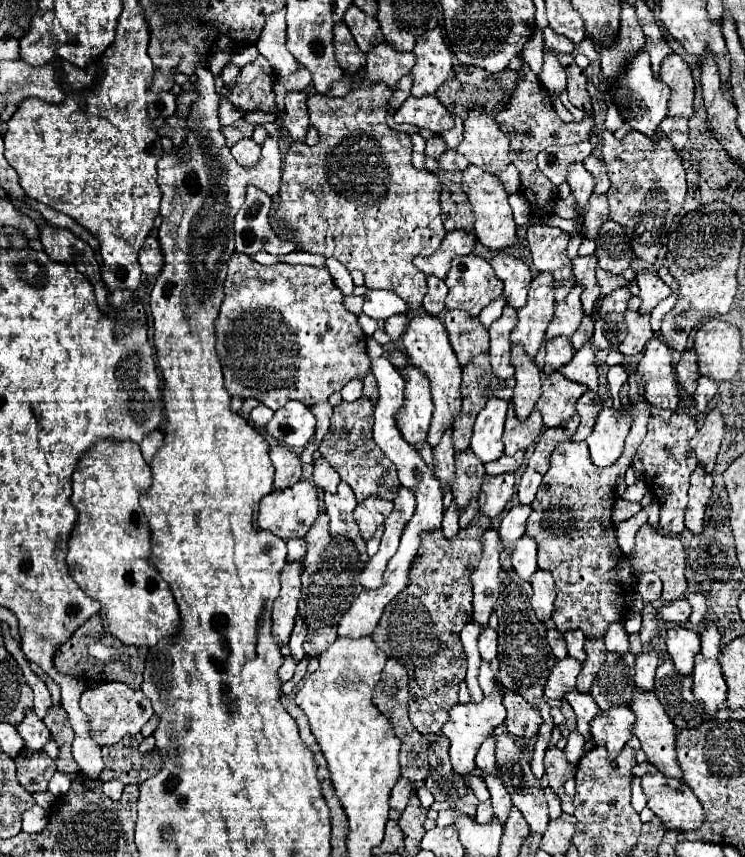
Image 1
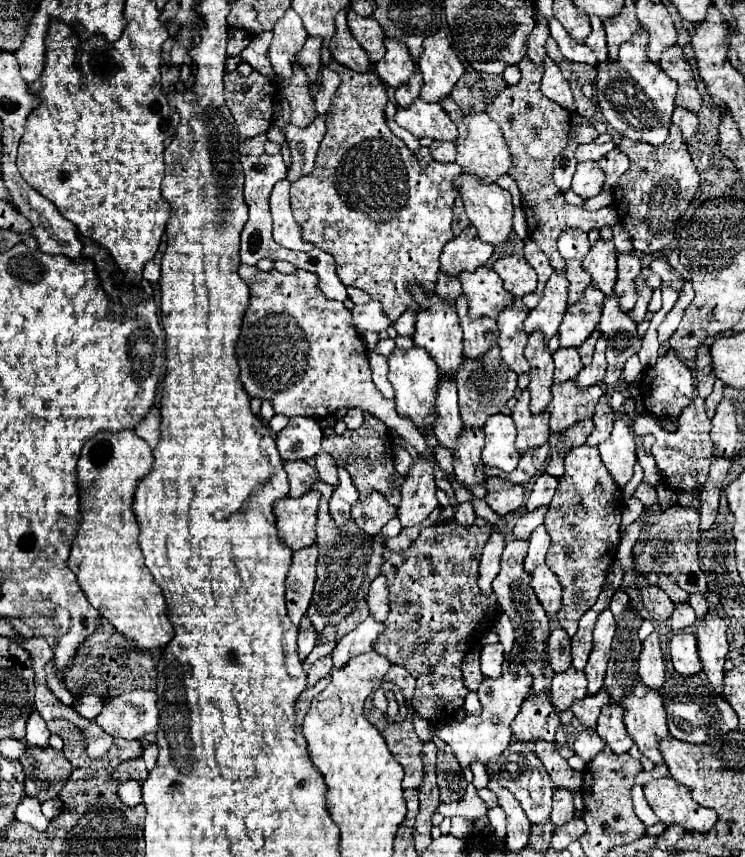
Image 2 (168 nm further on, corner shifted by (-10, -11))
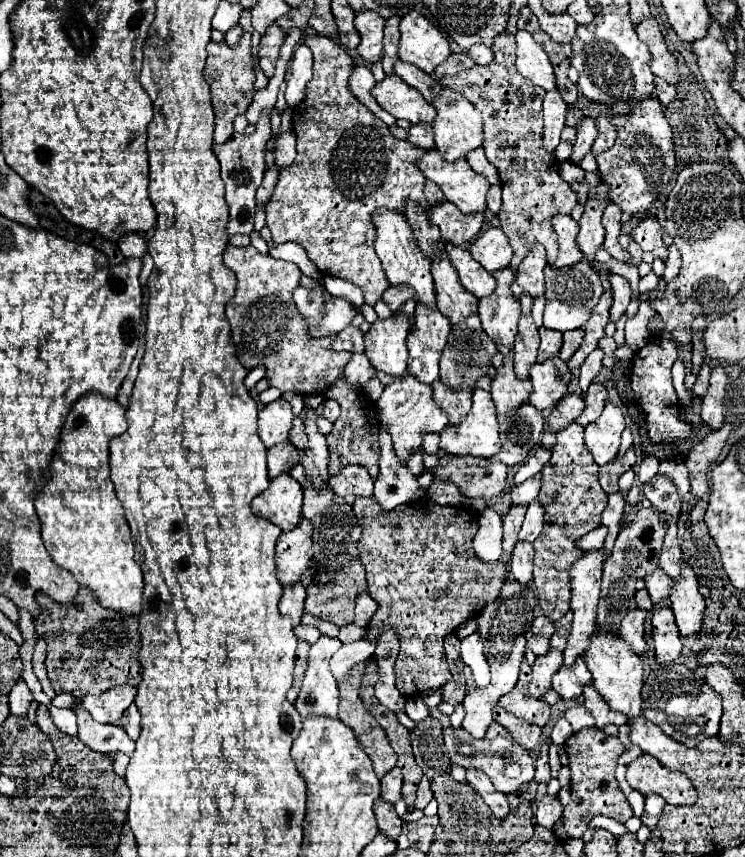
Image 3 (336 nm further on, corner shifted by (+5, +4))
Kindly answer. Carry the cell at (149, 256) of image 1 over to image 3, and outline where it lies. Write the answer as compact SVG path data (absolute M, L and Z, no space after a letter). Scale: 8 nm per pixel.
M131 233L119 239L119 249L127 259L143 259L143 255L147 253L147 239L143 235Z

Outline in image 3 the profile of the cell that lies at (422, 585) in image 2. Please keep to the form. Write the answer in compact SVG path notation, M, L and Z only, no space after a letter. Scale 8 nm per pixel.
M361 497L353 503L353 511L359 525L363 527L363 535L359 539L359 559L367 571L369 595L379 603L377 613L365 627L367 635L363 639L375 643L377 633L381 633L385 625L393 625L401 645L395 663L399 693L405 697L419 697L425 691L441 689L451 679L447 659L443 653L443 639L455 633L455 629L461 623L475 617L485 603L495 601L499 597L507 567L497 561L495 563L477 561L473 553L477 513L471 513L465 507L443 507L427 499L419 499L409 505L401 505L393 511L381 511L381 505L375 499Z

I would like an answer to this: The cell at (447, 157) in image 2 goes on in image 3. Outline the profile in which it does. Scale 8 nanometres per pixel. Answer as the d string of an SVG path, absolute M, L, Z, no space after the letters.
M427 123L411 125L407 141L413 143L413 145L417 145L417 147L433 149L433 147L435 147L435 139L433 139L433 129L431 129L431 125L427 125Z

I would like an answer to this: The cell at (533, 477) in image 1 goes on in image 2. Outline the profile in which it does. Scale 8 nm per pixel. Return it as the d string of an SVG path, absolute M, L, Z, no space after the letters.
M542 474L536 482L534 482L534 488L530 492L530 498L526 500L526 508L528 510L534 510L538 506L548 506L552 496L554 496L554 490L558 486L558 478L550 476L550 474Z

